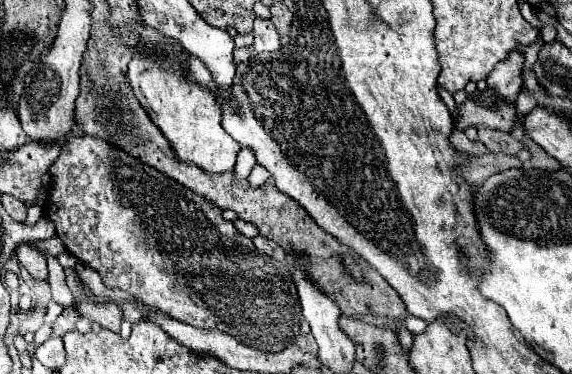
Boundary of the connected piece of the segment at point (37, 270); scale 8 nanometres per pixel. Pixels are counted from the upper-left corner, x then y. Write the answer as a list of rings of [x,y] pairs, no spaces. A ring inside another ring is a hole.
[[[30,244],[18,246],[16,252],[18,252],[18,262],[22,268],[26,268],[34,278],[46,280],[48,268],[46,268],[46,256],[42,252],[34,250]]]

